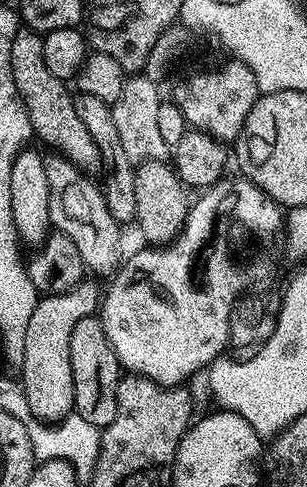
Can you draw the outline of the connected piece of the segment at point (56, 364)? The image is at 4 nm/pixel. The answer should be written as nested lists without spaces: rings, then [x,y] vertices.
[[[89,281],[77,283],[71,291],[50,293],[39,298],[28,329],[24,332],[24,365],[20,382],[24,397],[28,397],[28,409],[51,425],[63,420],[74,409],[74,386],[72,385],[72,357],[70,337],[72,325],[84,317],[94,315],[100,307],[100,287]]]

